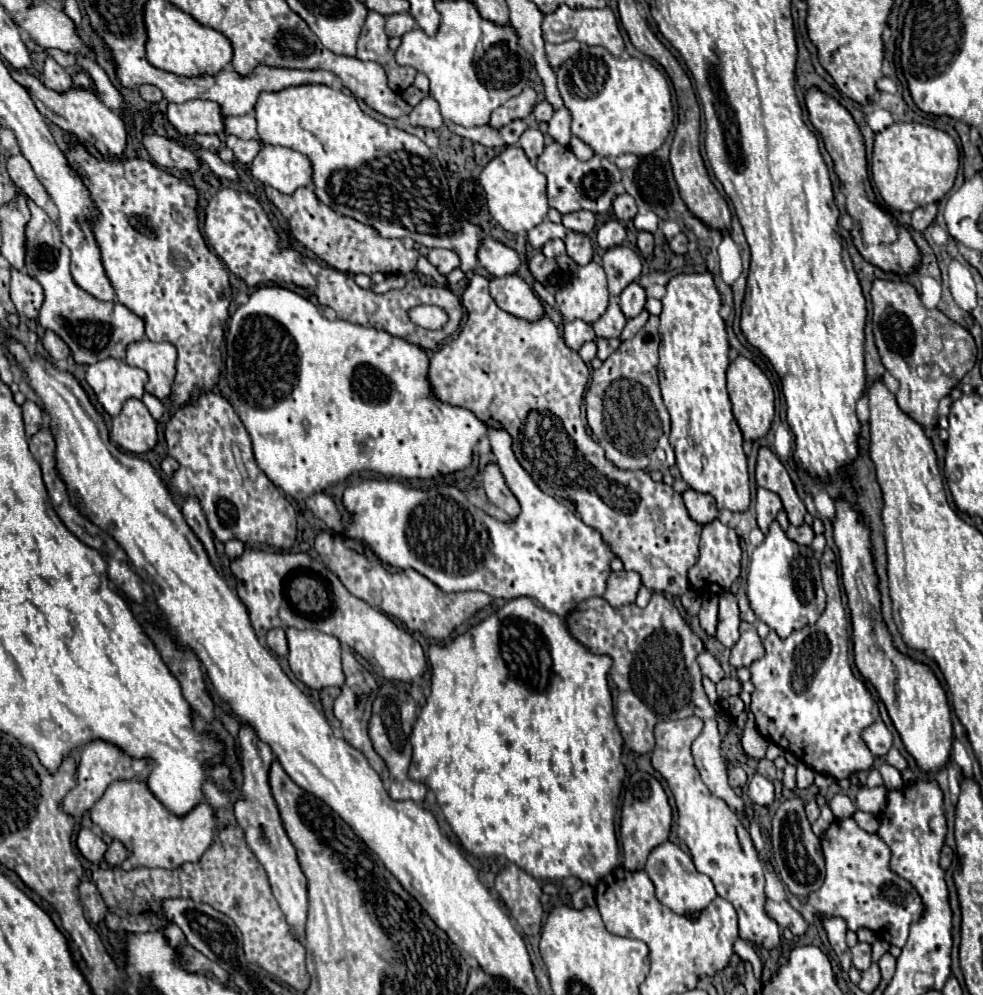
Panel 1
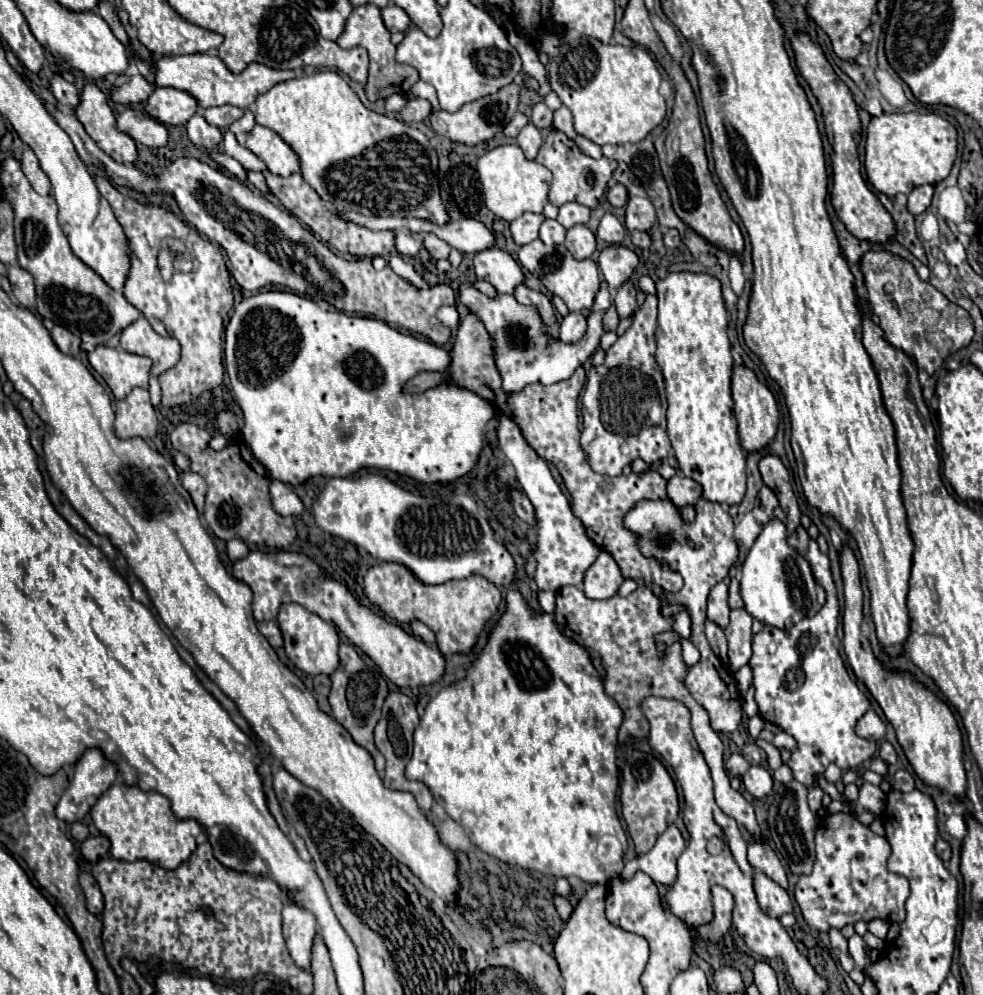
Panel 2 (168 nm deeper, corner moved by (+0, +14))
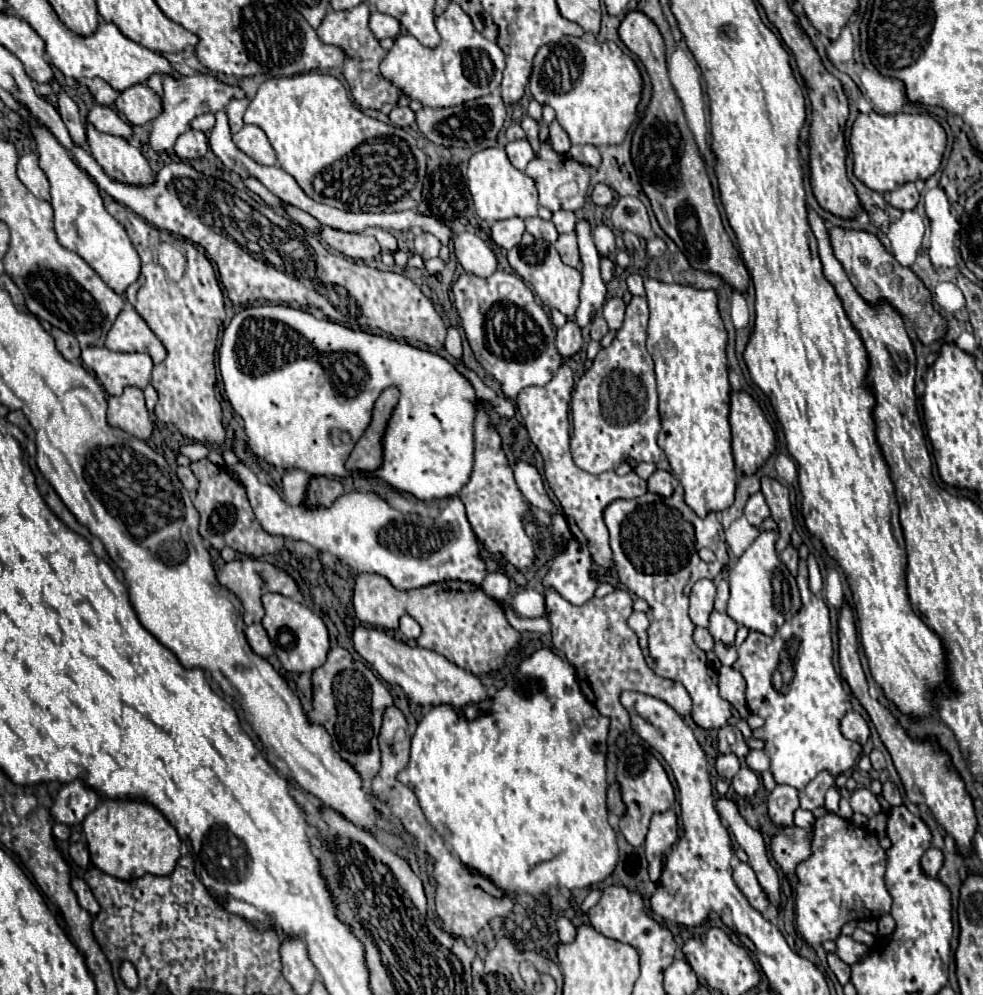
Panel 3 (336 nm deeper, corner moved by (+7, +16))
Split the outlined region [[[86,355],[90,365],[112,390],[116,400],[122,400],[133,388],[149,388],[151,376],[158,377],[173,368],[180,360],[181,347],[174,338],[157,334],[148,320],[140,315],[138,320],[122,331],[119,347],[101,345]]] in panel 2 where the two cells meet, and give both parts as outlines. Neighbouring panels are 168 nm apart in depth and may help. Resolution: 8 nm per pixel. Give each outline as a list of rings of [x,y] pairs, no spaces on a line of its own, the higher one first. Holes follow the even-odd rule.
[[[143,315],[122,331],[119,347],[130,354],[150,358],[153,363],[151,376],[154,377],[173,368],[181,355],[180,344],[174,338],[157,334]]]
[[[97,346],[86,354],[90,365],[112,390],[116,400],[122,400],[133,388],[149,388],[152,360],[130,354],[121,347]]]

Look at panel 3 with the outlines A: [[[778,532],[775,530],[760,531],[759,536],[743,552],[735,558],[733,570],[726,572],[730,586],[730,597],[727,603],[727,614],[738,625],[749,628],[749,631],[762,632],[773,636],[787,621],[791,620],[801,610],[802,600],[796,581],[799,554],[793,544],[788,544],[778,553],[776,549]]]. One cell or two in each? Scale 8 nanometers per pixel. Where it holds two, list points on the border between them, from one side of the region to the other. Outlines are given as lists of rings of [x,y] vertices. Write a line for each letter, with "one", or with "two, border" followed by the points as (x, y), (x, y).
A: two, border (780, 553), (781, 561), (795, 575)

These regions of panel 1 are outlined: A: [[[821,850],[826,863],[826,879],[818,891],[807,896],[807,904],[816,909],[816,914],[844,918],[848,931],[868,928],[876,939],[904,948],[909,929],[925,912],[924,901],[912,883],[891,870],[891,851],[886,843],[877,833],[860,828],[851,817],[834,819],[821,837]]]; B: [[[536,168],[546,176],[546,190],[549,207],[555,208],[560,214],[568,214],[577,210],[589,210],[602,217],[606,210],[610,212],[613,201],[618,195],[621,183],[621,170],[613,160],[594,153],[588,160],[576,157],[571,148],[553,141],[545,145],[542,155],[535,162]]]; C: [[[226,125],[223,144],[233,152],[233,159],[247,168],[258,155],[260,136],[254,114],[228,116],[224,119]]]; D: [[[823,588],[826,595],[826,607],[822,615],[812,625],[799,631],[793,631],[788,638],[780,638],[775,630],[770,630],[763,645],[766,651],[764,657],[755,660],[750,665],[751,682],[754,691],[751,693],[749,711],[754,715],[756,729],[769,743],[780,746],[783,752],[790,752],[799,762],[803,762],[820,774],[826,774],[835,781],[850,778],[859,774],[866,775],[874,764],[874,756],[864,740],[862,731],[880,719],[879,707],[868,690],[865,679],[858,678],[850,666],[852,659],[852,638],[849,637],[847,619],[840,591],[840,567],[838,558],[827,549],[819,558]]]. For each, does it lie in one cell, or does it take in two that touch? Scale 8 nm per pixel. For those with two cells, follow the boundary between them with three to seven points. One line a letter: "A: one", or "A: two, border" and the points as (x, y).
A: one
B: one
C: two, border (225, 136), (232, 134), (238, 135), (243, 139), (256, 139), (259, 141)
D: one

